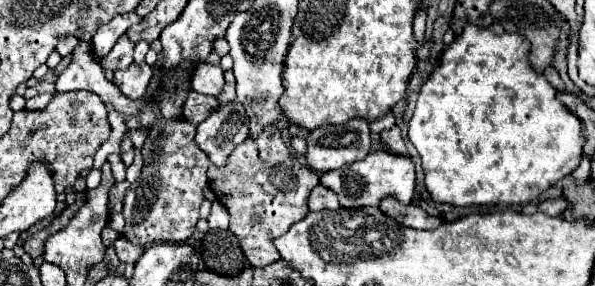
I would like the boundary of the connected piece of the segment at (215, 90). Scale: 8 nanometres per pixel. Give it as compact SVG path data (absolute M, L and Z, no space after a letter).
M200 64L192 76L192 90L206 94L206 96L218 96L224 88L224 72L220 66L214 64Z

